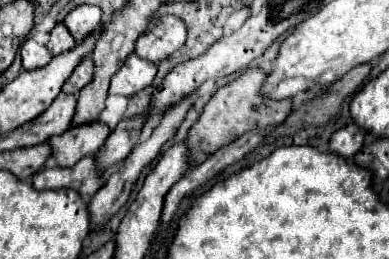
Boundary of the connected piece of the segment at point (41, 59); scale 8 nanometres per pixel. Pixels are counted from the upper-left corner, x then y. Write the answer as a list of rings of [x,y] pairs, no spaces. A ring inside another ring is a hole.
[[[26,39],[26,43],[22,45],[20,53],[22,53],[22,65],[24,65],[24,69],[28,69],[28,71],[48,65],[50,59],[52,59],[52,55],[48,53],[48,49],[46,49],[44,45],[36,43],[34,39]]]

